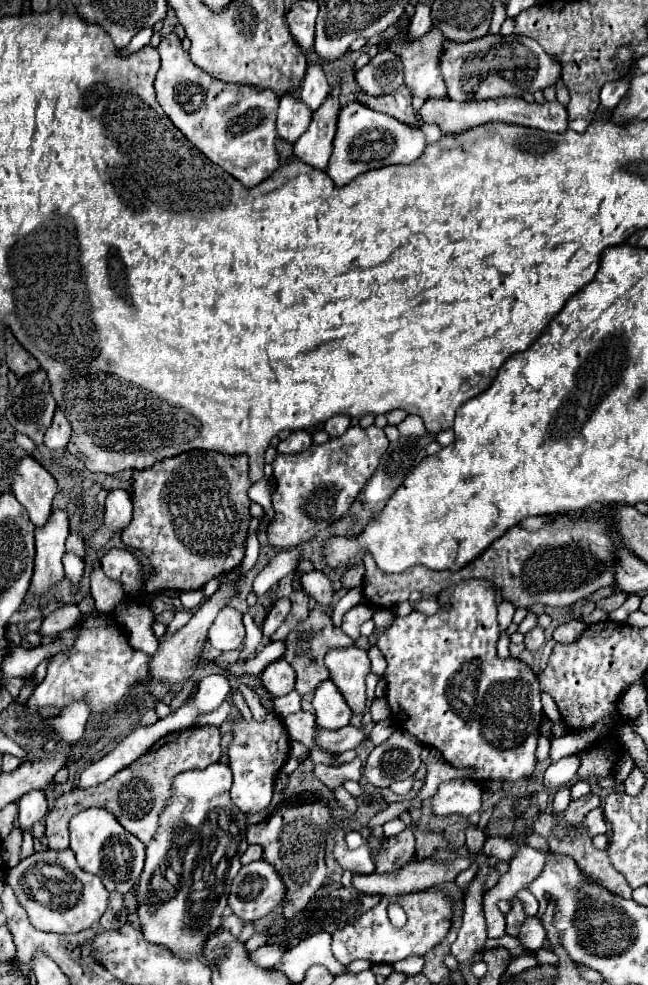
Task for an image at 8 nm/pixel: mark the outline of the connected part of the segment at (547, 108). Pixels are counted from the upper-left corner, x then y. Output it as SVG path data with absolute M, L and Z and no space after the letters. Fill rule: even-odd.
M506 96L496 100L466 100L466 102L458 102L450 98L430 98L422 104L420 116L422 116L422 122L436 124L442 130L442 134L462 134L470 128L488 124L488 122L518 124L518 126L538 128L544 132L564 132L568 128L568 112L558 100L538 104L538 102L526 102L524 98L518 98L518 96Z

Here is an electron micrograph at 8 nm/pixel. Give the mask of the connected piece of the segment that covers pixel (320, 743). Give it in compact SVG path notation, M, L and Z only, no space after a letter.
M344 726L340 730L326 730L326 728L316 728L316 740L314 744L328 754L340 754L344 750L356 748L362 740L366 738L362 728L354 726Z

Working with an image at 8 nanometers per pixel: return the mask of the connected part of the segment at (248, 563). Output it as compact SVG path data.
M252 534L252 536L248 538L248 542L246 542L246 556L244 556L242 564L238 566L240 572L246 574L246 572L256 564L256 558L258 558L258 540L256 540L256 534Z

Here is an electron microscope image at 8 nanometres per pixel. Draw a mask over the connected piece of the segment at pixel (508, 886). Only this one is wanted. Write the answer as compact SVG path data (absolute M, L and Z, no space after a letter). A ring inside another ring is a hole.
M524 846L510 860L508 872L504 872L498 884L486 892L484 908L486 908L486 926L488 938L504 936L504 914L498 914L498 900L512 900L520 890L528 890L528 886L538 878L544 864L544 852L530 850L524 852Z

